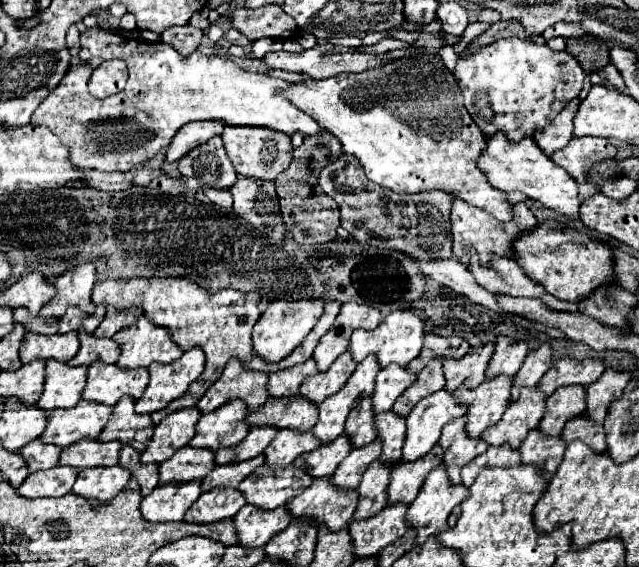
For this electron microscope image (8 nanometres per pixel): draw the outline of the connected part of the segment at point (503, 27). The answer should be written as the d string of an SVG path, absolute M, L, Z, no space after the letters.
M507 19L507 21L499 21L495 25L491 25L485 33L481 33L477 37L477 45L485 45L485 43L493 43L495 39L501 39L501 37L521 37L521 39L529 39L533 35L529 35L523 27L521 21L513 21L513 19Z

